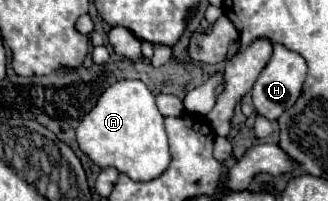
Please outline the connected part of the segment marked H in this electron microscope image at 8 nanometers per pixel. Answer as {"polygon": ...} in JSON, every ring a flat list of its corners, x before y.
{"polygon":[[274,43,272,59,268,61,268,65,264,67,264,71,260,73,260,77,256,79,256,83,254,83,252,91,250,91,256,113,266,117,268,121,278,121,280,113,288,111,298,101,304,79,306,79,306,61,298,53,286,49,284,45]]}

